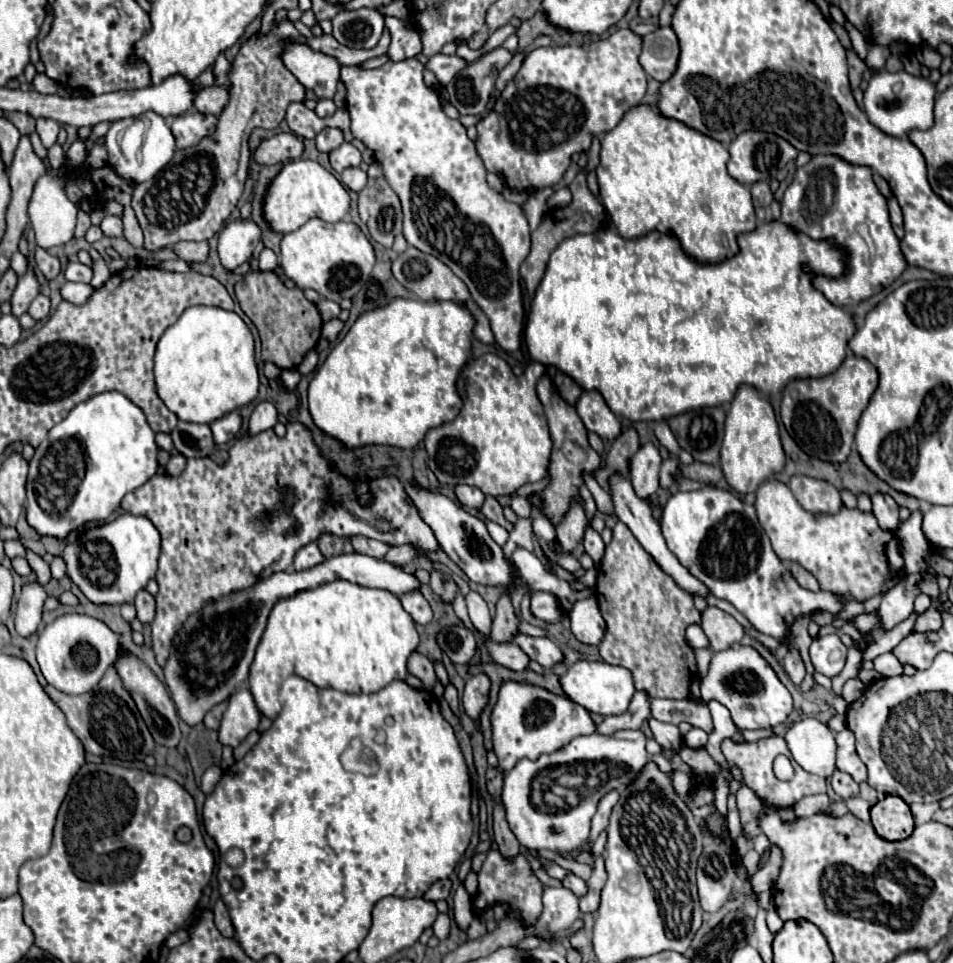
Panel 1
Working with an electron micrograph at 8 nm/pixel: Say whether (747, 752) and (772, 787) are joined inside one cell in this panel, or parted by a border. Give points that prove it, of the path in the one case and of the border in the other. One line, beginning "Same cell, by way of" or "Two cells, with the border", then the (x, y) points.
Same cell, by way of (770, 773)

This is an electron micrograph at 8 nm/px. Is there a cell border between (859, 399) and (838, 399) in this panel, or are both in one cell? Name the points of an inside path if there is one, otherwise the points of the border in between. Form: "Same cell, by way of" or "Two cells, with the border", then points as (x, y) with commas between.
Same cell, by way of (849, 398)

